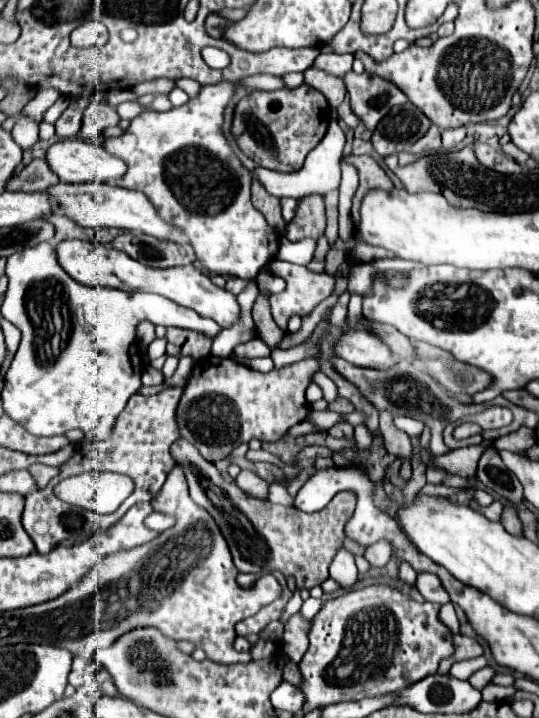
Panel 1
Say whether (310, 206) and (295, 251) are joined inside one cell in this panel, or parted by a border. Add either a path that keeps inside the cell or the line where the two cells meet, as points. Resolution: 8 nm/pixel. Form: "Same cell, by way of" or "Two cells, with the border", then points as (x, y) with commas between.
Two cells, with the border (284, 237), (285, 239), (291, 240), (292, 242), (297, 242), (306, 238), (311, 238), (312, 240), (317, 241)

